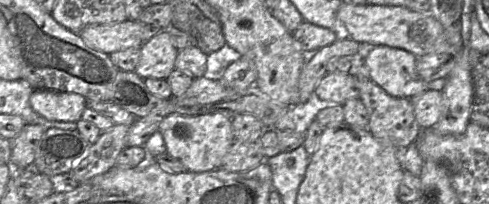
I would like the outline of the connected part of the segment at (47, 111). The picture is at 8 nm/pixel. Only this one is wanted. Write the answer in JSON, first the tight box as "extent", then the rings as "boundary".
{"extent":[30,90,87,122],"boundary":[[[35,90],[30,104],[37,114],[47,120],[77,122],[87,108],[87,99],[76,93]]]}

